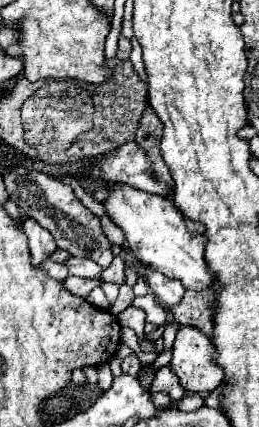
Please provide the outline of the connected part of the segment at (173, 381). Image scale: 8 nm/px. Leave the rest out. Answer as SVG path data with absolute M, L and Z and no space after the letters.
M167 364L157 371L151 384L150 391L167 392L171 400L179 401L186 394L184 388L180 385L178 377L172 372L171 364Z

